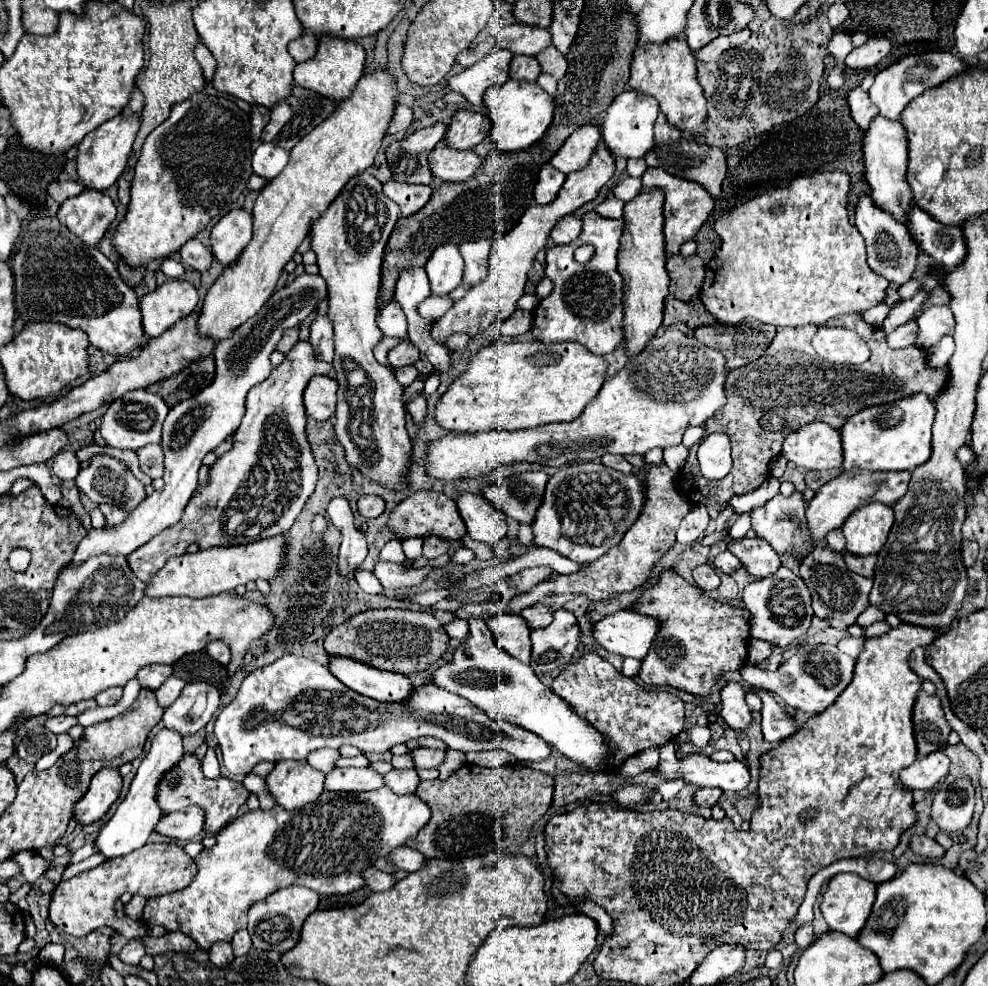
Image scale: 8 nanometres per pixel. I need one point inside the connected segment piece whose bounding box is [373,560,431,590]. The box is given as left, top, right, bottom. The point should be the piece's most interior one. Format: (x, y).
(391, 575)

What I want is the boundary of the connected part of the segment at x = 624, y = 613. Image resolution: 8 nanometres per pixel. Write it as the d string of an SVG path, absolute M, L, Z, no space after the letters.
M619 610L593 624L593 638L611 654L643 660L657 628L657 620L631 610Z

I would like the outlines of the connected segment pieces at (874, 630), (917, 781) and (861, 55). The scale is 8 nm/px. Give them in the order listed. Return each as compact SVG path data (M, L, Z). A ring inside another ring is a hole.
M881 620L881 622L875 622L875 624L871 624L871 626L867 626L867 628L863 628L863 638L873 638L873 636L881 636L885 630L889 630L889 624L885 622L885 620Z
M943 752L917 758L901 770L901 782L911 790L931 790L949 772L949 758Z
M873 36L863 46L853 48L845 64L853 70L865 70L877 66L891 52L891 42L885 36Z

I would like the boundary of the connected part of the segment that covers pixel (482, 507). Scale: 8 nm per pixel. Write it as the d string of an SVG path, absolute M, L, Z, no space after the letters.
M463 492L457 496L455 504L467 526L467 534L473 540L495 546L495 542L499 542L507 534L505 516L497 508L493 508L483 496Z

